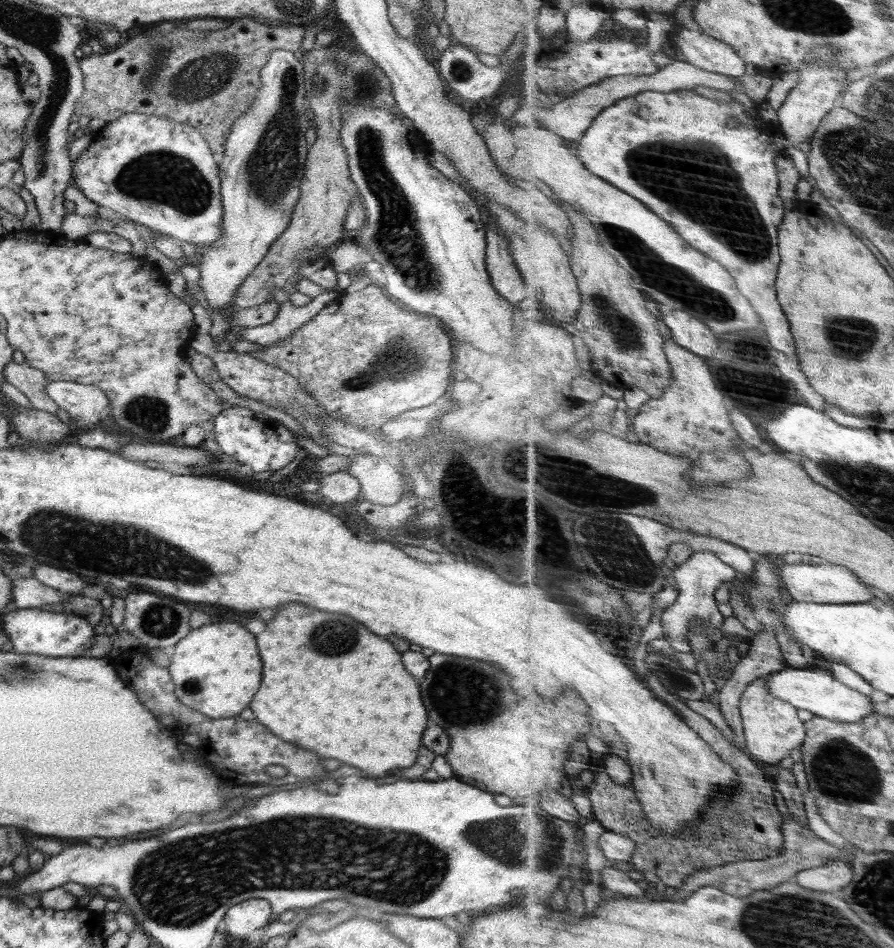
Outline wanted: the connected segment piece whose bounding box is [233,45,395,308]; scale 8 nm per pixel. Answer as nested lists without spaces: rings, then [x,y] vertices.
[[[340,45],[322,47],[319,53],[308,52],[301,57],[306,98],[312,108],[311,119],[317,138],[307,150],[307,161],[300,179],[301,195],[292,213],[290,224],[269,245],[266,256],[240,285],[233,305],[254,308],[275,297],[277,288],[290,295],[297,291],[297,266],[303,260],[316,260],[326,249],[343,241],[345,216],[357,194],[348,166],[348,154],[341,141],[343,102],[359,108],[390,108],[395,106],[390,79],[381,68],[361,51],[344,49]]]

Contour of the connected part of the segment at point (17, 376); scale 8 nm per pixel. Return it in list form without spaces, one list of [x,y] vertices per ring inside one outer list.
[[[12,361],[4,368],[4,377],[6,382],[29,398],[35,410],[57,414],[59,406],[46,393],[49,381],[42,371],[27,366],[26,363],[16,364]]]

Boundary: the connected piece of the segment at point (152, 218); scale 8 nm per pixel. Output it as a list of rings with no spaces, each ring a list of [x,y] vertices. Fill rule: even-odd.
[[[126,113],[120,115],[112,122],[105,125],[95,134],[94,140],[86,148],[71,168],[72,182],[74,183],[86,198],[95,202],[98,206],[110,208],[118,214],[122,214],[133,223],[144,225],[152,231],[158,231],[163,235],[173,237],[175,241],[180,243],[191,243],[198,246],[213,245],[223,234],[221,234],[221,218],[223,217],[223,206],[221,201],[221,178],[219,175],[219,164],[215,161],[213,153],[207,142],[203,140],[203,136],[198,129],[193,126],[156,115],[142,113]]]

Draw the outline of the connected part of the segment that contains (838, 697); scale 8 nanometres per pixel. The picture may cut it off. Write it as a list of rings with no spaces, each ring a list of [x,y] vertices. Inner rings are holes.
[[[786,668],[786,670],[771,673],[767,687],[776,698],[791,702],[799,709],[805,708],[814,714],[842,722],[862,721],[877,713],[876,702],[873,702],[870,696],[844,684],[835,677],[833,671]]]

